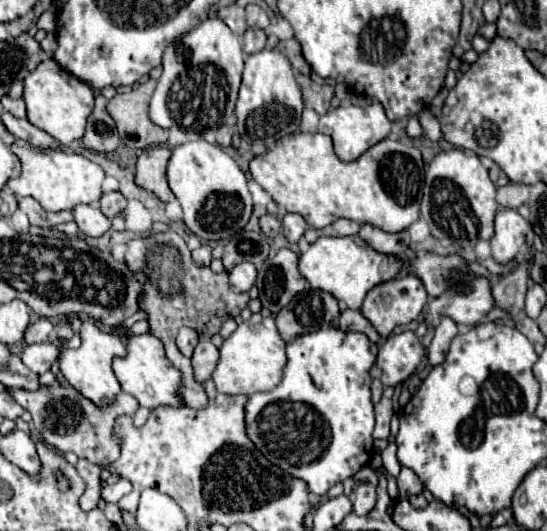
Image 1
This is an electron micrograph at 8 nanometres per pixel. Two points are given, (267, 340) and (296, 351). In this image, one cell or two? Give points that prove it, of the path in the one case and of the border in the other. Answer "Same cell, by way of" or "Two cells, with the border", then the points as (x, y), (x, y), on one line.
Two cells, with the border (248, 397), (257, 392), (274, 390), (281, 383), (284, 367), (287, 365), (288, 360), (286, 353), (288, 343)

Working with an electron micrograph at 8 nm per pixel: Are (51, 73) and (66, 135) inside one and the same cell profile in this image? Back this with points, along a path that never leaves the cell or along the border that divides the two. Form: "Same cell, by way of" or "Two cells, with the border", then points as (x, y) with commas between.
Same cell, by way of (58, 105)

